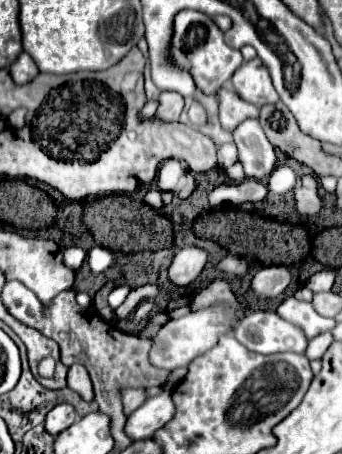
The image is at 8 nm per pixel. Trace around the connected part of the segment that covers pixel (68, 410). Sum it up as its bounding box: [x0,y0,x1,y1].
[44,403,76,435]

